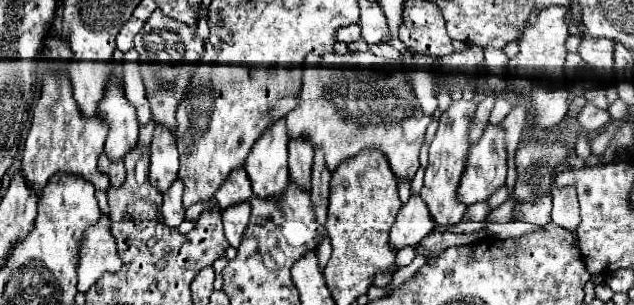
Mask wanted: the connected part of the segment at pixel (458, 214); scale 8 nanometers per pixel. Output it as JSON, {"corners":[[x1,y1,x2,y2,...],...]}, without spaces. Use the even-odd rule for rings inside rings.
{"corners":[[456,100,450,110,442,114,438,120,438,132,432,140,428,152,430,160,426,166,424,176,424,188,420,190,420,196,424,198,424,204,428,206,428,212,436,224,456,224,462,220,466,208,456,202,456,182,460,182,460,174,464,172,464,158,468,156,468,126,472,122,472,114,476,112,474,100]]}

